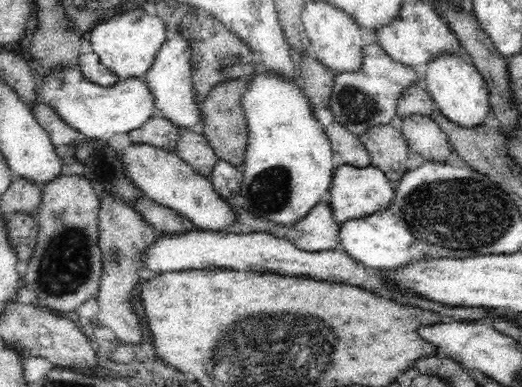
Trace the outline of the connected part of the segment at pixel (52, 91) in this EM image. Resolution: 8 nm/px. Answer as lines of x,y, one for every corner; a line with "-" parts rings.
78,66
73,68
55,68
53,72
46,73
38,80
37,98
34,108
37,122
49,133
51,142
56,147
61,145
73,145
79,139
76,132
83,134
83,138
105,138
105,141
121,132
132,132
139,126
143,126
149,118
156,114
153,97
149,92
149,87
143,78
131,77
123,79
110,87
103,87
93,81
85,80
80,73

